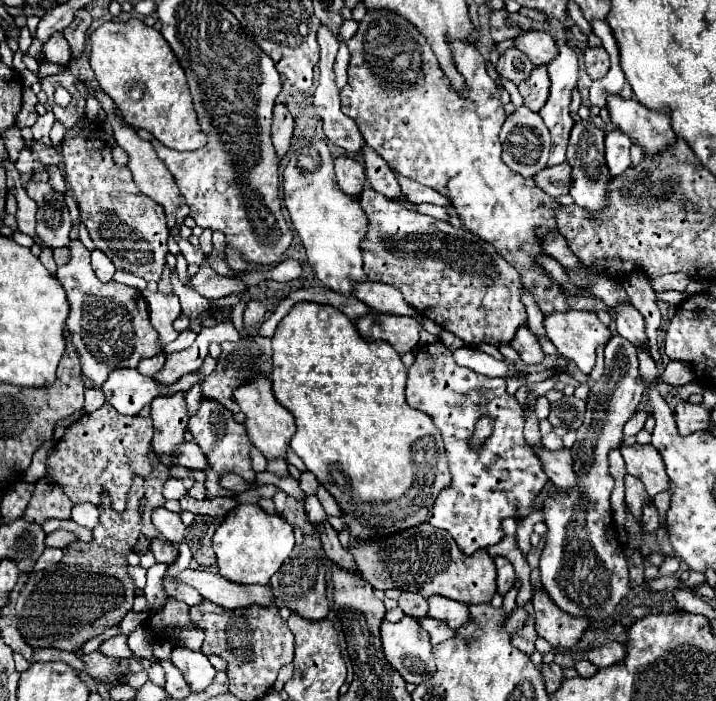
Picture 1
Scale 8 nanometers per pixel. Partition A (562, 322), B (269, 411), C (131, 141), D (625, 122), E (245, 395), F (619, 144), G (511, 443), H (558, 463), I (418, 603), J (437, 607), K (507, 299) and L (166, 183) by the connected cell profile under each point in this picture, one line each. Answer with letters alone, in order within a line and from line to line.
A
B E
C L
D
F
G
H
I
J
K

